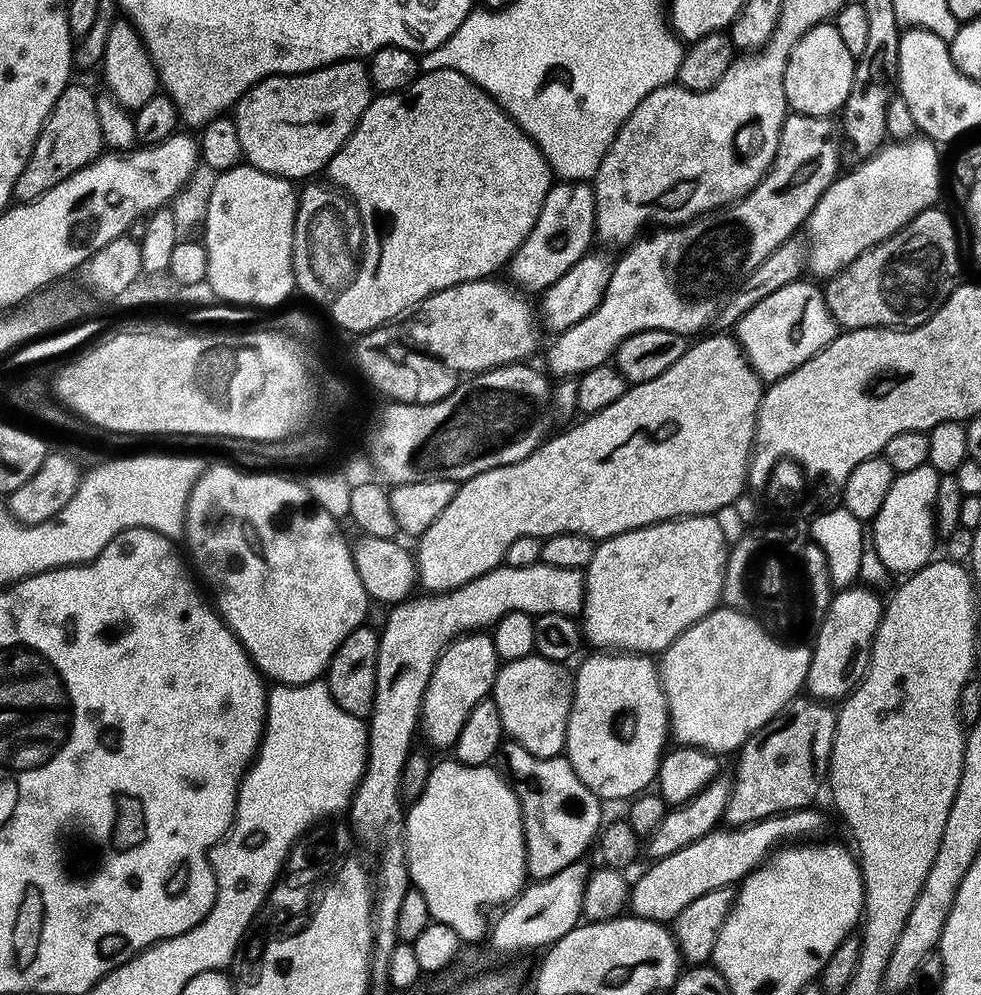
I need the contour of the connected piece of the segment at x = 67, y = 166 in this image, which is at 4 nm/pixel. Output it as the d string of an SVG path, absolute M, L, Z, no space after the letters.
M69 83L44 123L44 129L32 147L30 158L16 183L15 199L20 202L36 200L70 174L82 170L101 155L104 148L102 130L98 127L97 93L84 84Z

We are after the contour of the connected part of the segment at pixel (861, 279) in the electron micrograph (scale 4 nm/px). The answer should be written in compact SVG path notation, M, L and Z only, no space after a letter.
M933 206L926 209L924 212L917 212L914 219L905 226L905 228L899 228L890 238L886 238L881 244L875 244L869 252L863 252L861 256L854 262L850 262L850 266L846 266L842 271L837 272L835 276L831 277L827 281L828 285L823 285L822 291L824 294L824 301L826 306L830 310L830 314L834 317L837 325L841 329L851 330L854 328L916 328L922 322L926 322L932 317L934 312L937 312L940 308L940 303L947 298L947 296L954 291L958 286L960 276L960 248L956 245L956 228L952 225L952 220L946 213L940 209L940 206Z

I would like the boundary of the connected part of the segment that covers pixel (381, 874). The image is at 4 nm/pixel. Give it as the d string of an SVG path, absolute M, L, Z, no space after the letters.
M537 562L530 566L510 566L501 563L499 568L492 568L486 574L466 582L460 588L451 588L449 592L420 594L415 598L401 600L399 604L387 609L388 617L384 620L384 629L379 629L380 645L378 646L378 666L376 667L376 693L371 716L367 717L368 726L368 762L364 768L364 777L352 795L350 813L352 812L351 831L361 845L369 844L380 859L380 869L374 872L374 968L377 973L387 973L388 959L398 943L398 910L402 906L402 894L410 886L408 878L408 855L404 845L404 822L406 804L401 797L403 767L413 751L412 739L418 736L418 725L421 723L421 708L431 672L439 656L447 650L453 640L468 633L479 633L491 629L506 614L525 612L527 616L538 617L542 614L562 614L573 618L579 617L584 610L584 574L578 568L563 568Z

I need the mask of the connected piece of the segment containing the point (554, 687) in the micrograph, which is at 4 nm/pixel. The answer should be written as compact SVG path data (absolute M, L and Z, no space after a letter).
M535 654L510 660L499 669L491 689L507 739L526 746L535 756L550 758L565 751L574 680L564 668L567 667L563 663Z

